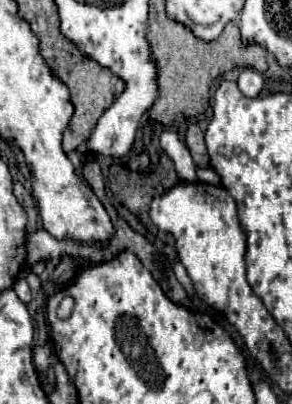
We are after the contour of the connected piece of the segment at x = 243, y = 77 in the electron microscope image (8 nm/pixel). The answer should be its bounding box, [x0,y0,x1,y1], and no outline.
[238,69,264,97]

